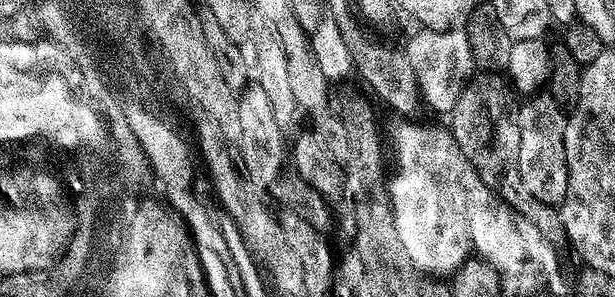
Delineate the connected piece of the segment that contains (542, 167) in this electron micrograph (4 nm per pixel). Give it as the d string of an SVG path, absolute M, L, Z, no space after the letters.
M536 94L524 100L525 104L515 109L514 115L518 126L518 154L516 155L516 169L522 178L522 186L534 198L544 204L559 205L563 200L566 186L568 185L568 171L566 170L566 146L564 145L565 113L559 104L552 101L547 94Z

